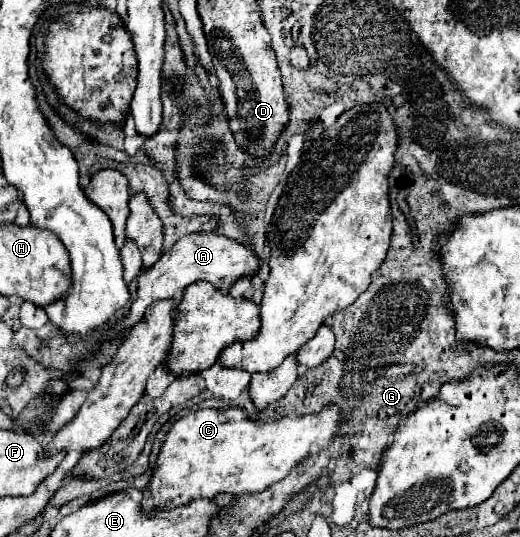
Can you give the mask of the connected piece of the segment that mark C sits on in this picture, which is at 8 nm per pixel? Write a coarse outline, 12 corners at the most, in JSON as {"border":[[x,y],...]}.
{"border":[[340,410],[252,422],[190,412],[160,448],[146,516],[264,492],[328,448]]}

